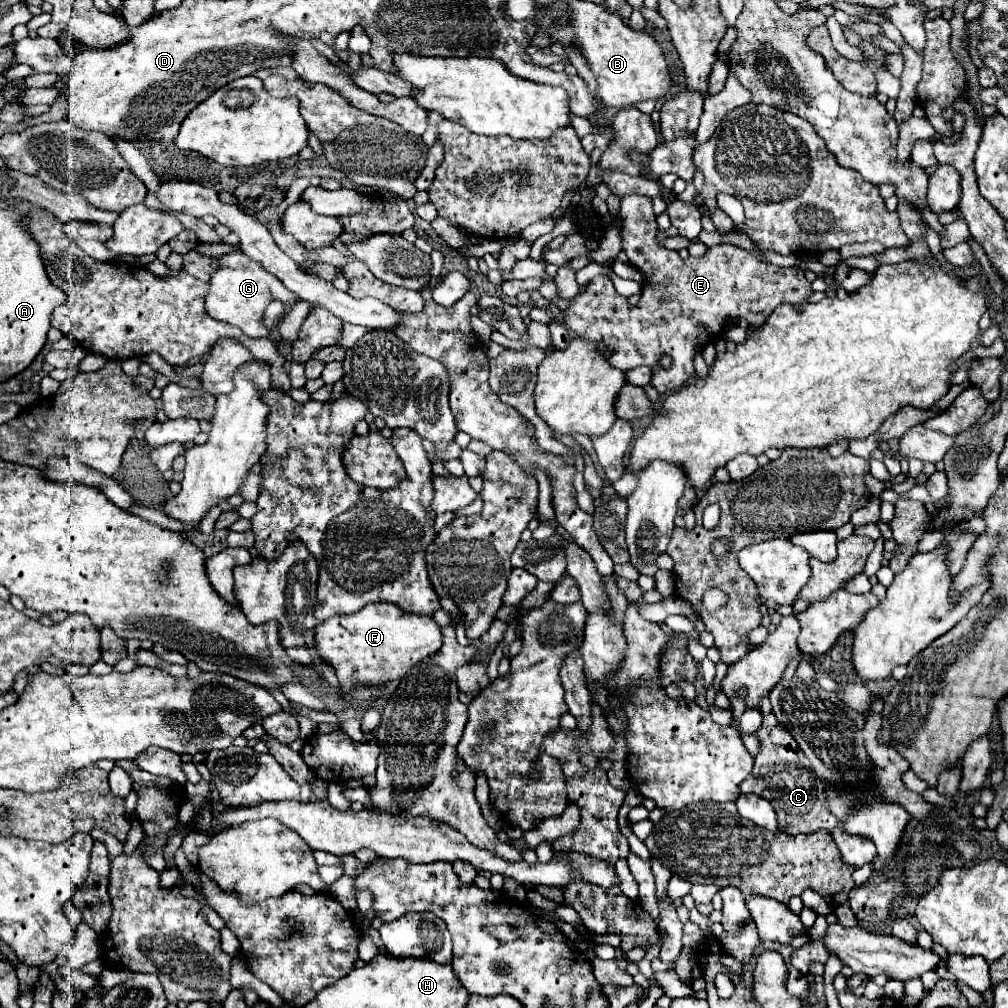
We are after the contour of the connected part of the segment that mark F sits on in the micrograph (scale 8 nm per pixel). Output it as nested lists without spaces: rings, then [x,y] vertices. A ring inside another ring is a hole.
[[[387,603],[365,605],[353,615],[335,615],[315,629],[317,655],[335,667],[341,689],[401,679],[413,665],[433,655],[439,645],[443,645],[443,637],[433,617],[407,613]]]

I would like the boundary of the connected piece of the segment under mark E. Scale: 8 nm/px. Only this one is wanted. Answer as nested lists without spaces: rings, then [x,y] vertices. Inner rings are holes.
[[[623,197],[621,217],[623,241],[635,245],[635,253],[631,251],[631,255],[647,257],[647,263],[653,263],[653,279],[657,283],[645,283],[639,303],[623,311],[623,301],[599,297],[599,279],[593,279],[569,299],[563,311],[563,325],[589,341],[603,339],[607,349],[615,351],[609,363],[617,369],[629,371],[639,365],[649,365],[653,369],[651,385],[659,393],[677,391],[695,379],[695,351],[723,337],[729,319],[745,319],[749,325],[759,327],[777,305],[799,305],[813,295],[811,281],[803,275],[803,269],[761,263],[755,255],[731,243],[713,245],[703,257],[681,259],[677,251],[669,251],[657,243],[657,223],[649,197]],[[663,355],[673,359],[669,369],[659,369]]]

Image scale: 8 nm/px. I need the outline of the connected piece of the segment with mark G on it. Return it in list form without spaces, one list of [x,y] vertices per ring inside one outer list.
[[[241,251],[219,257],[219,269],[211,275],[209,293],[205,297],[205,309],[213,319],[239,327],[247,337],[267,337],[269,331],[263,327],[261,319],[265,307],[273,300],[282,301],[289,313],[297,297],[277,277],[267,273],[259,263],[251,261]]]

